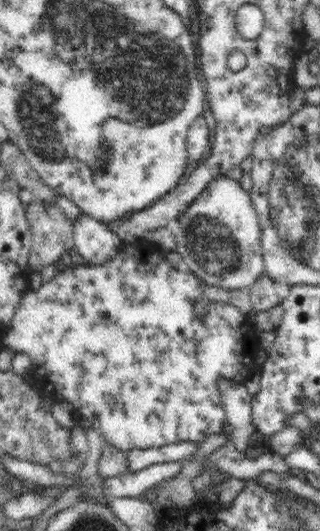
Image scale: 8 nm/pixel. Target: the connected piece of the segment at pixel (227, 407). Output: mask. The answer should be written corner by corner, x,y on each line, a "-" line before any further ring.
220,377
217,387
225,418
232,425
229,438
234,441
234,446
244,453
255,430
251,426
251,402
254,396
250,395
244,383
238,383
234,379

